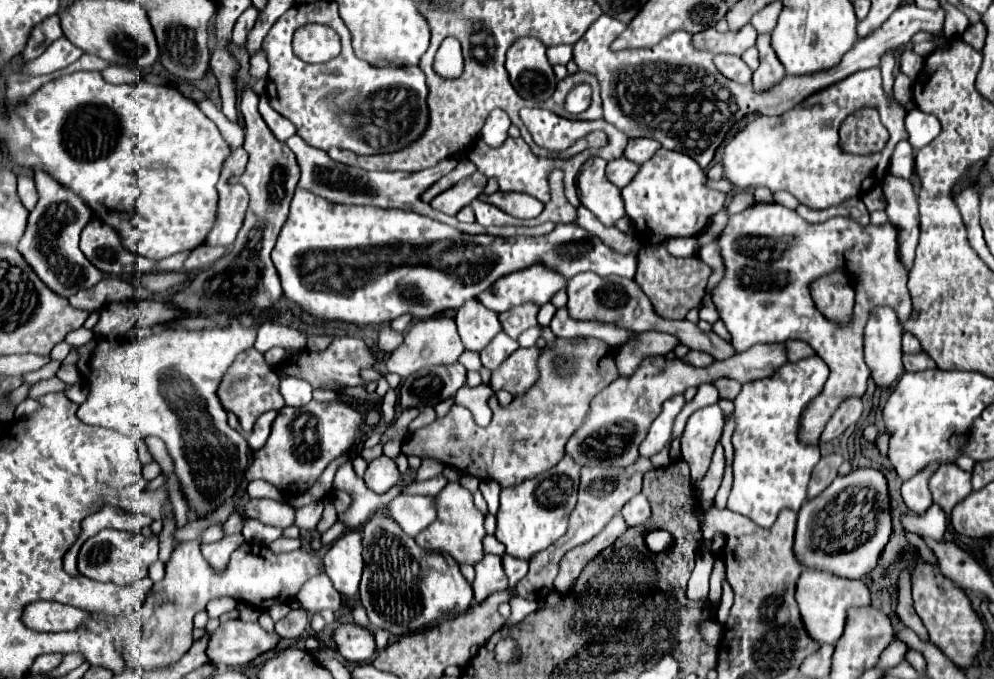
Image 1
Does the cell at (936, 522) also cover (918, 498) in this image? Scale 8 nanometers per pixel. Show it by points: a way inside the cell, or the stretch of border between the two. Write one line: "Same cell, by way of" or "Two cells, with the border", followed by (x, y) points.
Two cells, with the border (911, 513), (916, 513), (917, 515), (924, 514), (926, 510), (930, 509), (930, 506), (933, 503)

